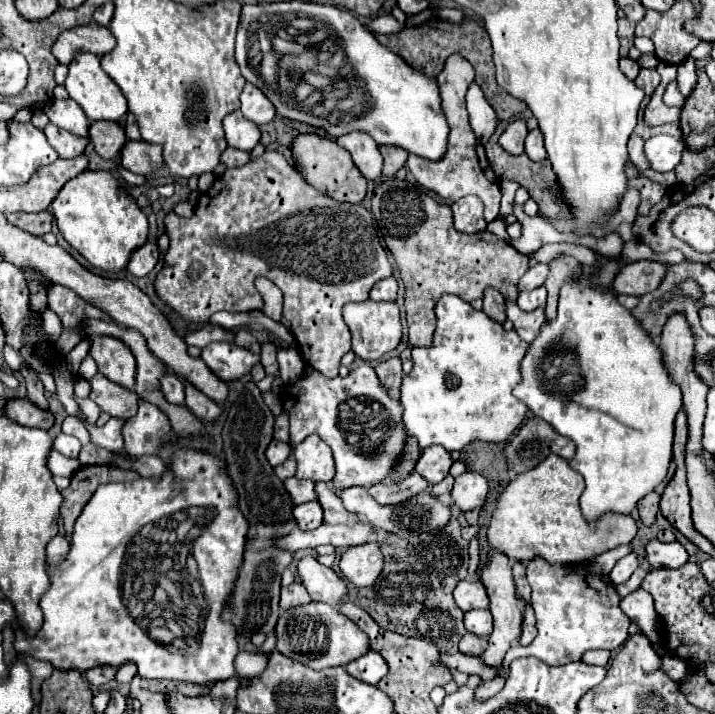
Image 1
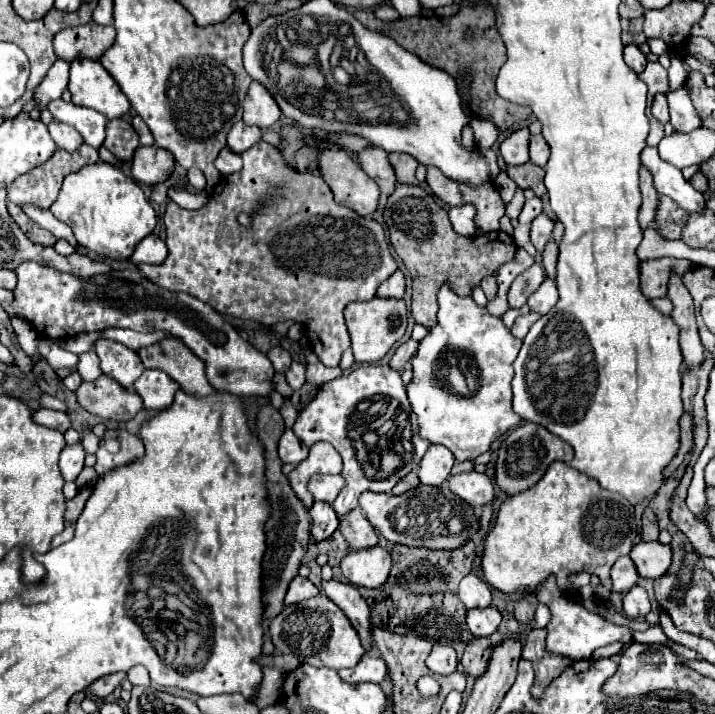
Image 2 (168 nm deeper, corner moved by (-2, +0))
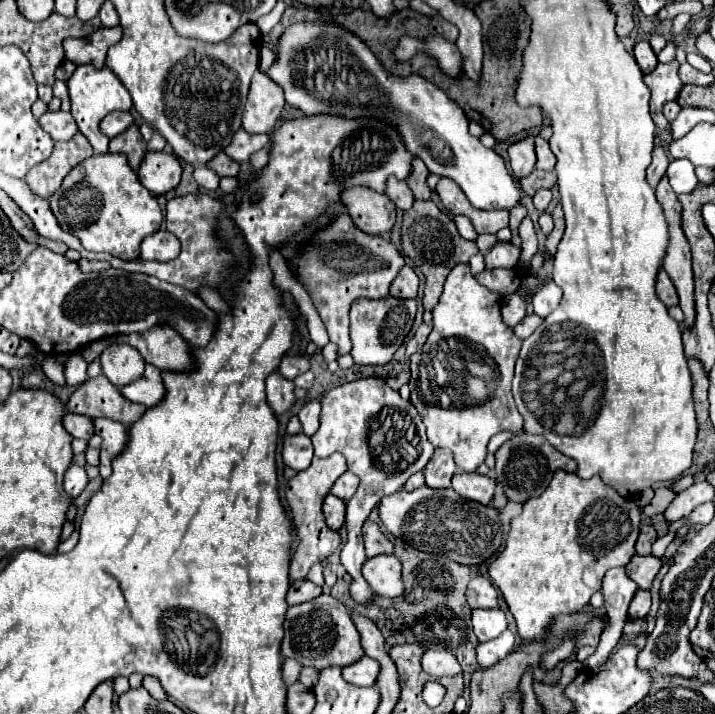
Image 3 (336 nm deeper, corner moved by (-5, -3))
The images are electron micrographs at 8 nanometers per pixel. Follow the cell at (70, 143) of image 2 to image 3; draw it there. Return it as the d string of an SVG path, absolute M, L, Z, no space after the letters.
M57 111L57 113L45 113L41 119L39 119L39 125L55 139L55 141L67 141L67 139L73 139L75 133L79 131L75 119L71 113L63 113L63 111Z

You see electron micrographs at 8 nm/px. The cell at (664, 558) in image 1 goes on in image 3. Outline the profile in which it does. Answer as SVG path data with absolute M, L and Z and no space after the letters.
M635 555L631 557L631 563L627 563L627 575L641 587L641 589L651 589L651 583L655 579L655 575L659 573L663 561L655 555Z

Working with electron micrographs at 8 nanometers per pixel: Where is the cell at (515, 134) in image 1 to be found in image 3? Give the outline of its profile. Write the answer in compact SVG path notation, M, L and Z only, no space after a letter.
M525 137L509 147L509 163L511 163L513 175L517 179L521 179L533 171L533 167L535 167L533 137Z

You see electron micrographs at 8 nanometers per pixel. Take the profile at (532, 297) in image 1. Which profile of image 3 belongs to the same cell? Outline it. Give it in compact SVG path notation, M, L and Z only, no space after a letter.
M553 281L541 285L539 291L533 295L533 311L539 317L547 317L553 309L557 309L559 303L561 303L561 289Z

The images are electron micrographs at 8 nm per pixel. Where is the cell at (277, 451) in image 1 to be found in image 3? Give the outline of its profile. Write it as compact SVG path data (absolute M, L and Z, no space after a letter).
M305 433L285 435L283 439L283 463L295 471L307 469L313 461L313 445Z

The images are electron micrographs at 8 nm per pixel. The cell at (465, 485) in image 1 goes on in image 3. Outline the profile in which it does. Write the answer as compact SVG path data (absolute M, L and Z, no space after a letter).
M455 473L451 487L465 499L489 505L495 491L495 479L477 473Z

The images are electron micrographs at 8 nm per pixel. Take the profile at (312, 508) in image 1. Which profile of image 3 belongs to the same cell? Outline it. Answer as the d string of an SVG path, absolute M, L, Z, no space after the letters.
M327 495L327 499L323 501L323 515L327 527L331 527L331 531L337 531L345 521L345 503L335 495Z

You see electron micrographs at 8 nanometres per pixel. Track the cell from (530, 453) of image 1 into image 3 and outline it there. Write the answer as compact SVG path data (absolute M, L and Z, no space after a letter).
M519 431L505 445L501 445L499 451L495 453L495 461L497 461L495 465L497 483L503 487L507 499L517 503L525 503L531 497L539 497L557 469L565 471L577 469L577 463L571 457L563 455L561 451L555 451L555 447L551 447L551 443L543 439L543 435L529 435L525 431Z

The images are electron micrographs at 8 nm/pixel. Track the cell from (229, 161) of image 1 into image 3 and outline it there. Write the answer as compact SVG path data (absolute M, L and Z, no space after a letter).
M221 151L219 155L215 155L215 159L211 159L211 163L207 163L207 167L211 167L219 177L235 177L241 165Z

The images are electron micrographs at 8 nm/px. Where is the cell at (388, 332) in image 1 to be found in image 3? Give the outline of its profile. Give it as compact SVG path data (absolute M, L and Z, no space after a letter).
M383 297L383 299L357 299L351 305L351 355L357 365L387 365L393 357L393 353L399 349L407 333L411 331L413 319L415 319L417 303L413 299L395 299L395 297Z

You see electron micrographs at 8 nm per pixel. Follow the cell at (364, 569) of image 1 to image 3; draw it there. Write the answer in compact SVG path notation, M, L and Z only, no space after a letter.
M377 555L363 563L363 577L367 579L373 593L381 597L403 595L401 563L395 555Z

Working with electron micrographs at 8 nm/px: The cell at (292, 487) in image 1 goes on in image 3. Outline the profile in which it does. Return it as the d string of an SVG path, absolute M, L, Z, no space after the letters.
M345 471L345 473L337 479L335 487L331 487L331 493L333 493L335 497L347 501L347 499L353 497L353 493L355 493L355 489L357 489L357 483L359 483L359 479L357 479L351 471Z

